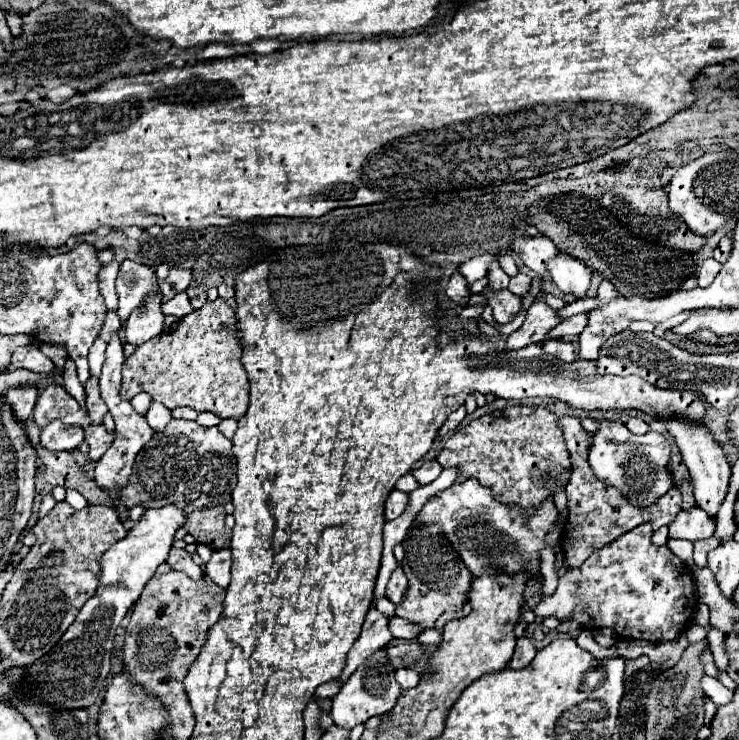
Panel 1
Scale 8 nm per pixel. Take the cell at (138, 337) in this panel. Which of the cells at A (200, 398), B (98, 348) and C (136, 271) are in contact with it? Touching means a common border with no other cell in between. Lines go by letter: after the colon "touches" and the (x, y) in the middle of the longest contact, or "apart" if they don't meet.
A: touches (150, 338)
B: apart
C: touches (140, 305)

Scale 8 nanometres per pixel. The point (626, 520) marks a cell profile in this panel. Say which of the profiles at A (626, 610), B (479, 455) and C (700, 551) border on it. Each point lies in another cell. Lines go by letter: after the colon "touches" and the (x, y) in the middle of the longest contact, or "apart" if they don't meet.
A: touches (614, 540)
B: touches (565, 442)
C: apart

